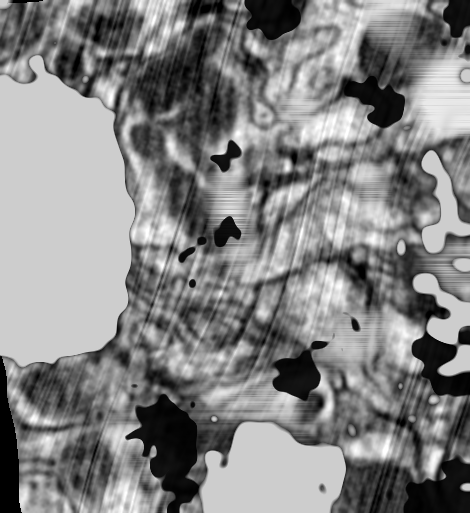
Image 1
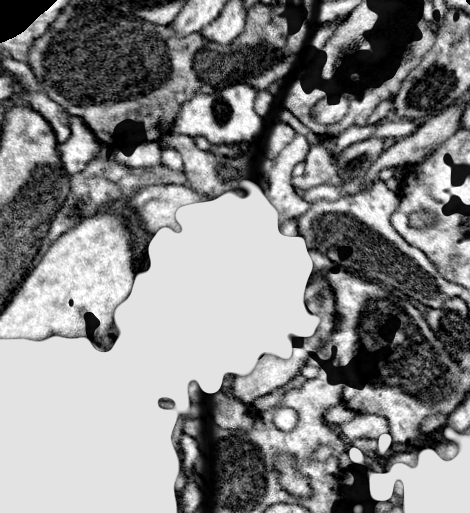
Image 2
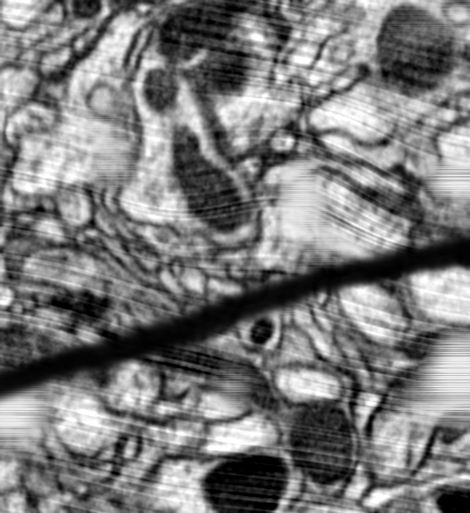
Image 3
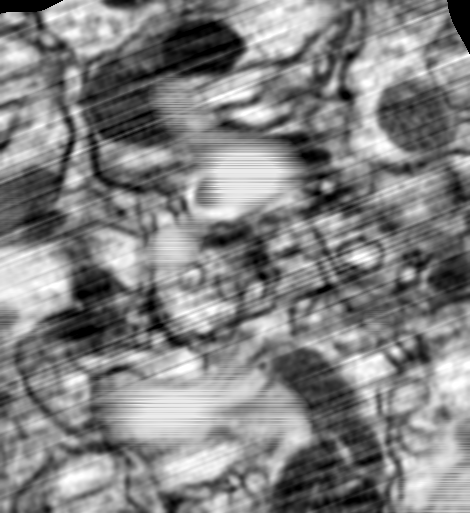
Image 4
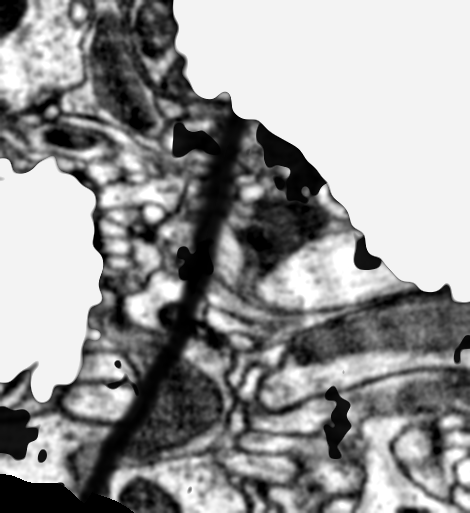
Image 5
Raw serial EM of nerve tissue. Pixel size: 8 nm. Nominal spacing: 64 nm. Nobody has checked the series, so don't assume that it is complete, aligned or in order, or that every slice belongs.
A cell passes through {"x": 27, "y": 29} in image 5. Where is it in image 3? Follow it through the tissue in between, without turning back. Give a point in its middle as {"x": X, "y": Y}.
{"x": 83, "y": 145}

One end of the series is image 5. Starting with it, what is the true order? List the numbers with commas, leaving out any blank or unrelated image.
5, 2, 4, 1, 3

